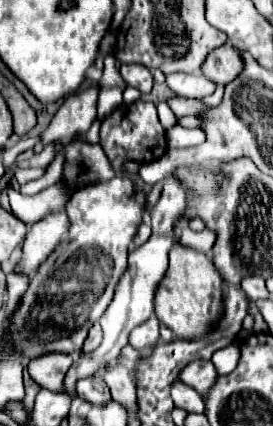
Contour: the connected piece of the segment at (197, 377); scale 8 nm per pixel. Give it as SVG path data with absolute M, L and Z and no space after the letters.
M192 361L180 373L180 381L186 383L188 387L196 389L202 397L206 397L208 389L212 389L212 385L216 383L216 377L218 377L218 373L216 373L212 361Z

